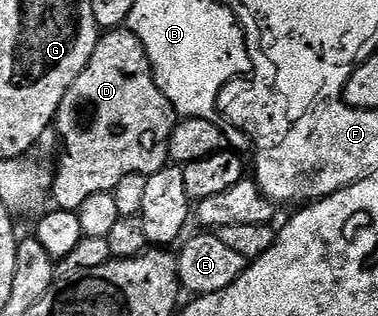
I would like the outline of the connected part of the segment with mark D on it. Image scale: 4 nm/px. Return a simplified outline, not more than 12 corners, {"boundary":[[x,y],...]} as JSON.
{"boundary":[[104,31],[53,121],[54,207],[168,167],[175,108]]}

